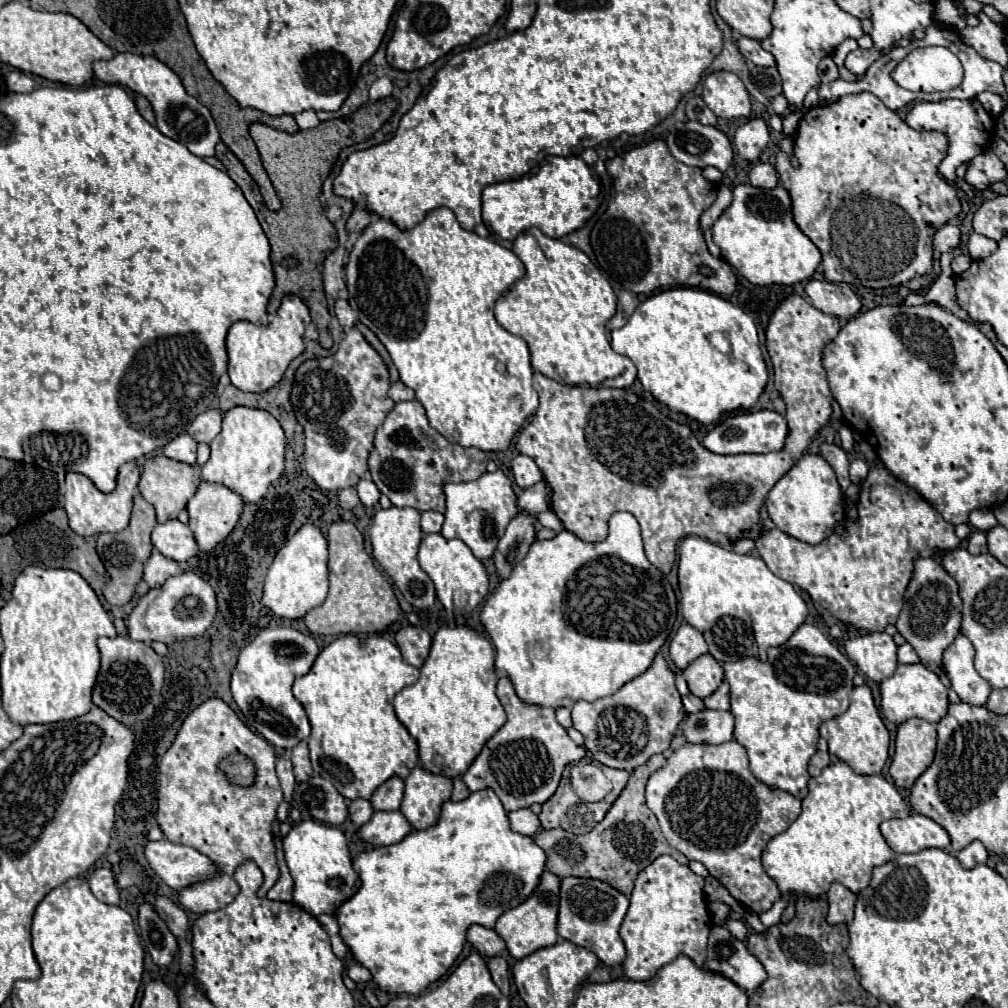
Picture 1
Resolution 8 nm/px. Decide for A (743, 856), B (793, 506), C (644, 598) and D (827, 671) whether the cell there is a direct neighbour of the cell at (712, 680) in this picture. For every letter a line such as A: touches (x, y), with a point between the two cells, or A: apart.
A: apart
B: apart
C: apart
D: touches (723, 670)

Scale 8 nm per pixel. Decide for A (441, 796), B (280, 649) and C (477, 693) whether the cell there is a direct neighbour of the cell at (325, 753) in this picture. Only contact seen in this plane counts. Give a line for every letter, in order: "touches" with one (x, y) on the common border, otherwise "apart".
A: touches (411, 770)
B: touches (299, 700)
C: touches (402, 722)

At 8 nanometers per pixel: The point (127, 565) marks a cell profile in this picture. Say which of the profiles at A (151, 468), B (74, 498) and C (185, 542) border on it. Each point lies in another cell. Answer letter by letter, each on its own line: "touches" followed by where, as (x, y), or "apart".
A: touches (150, 504)
B: touches (128, 523)
C: touches (150, 536)

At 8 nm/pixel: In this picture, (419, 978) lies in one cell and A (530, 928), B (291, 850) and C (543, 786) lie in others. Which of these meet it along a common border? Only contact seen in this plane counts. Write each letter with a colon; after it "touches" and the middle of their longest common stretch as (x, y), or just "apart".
A: touches (522, 901)
B: touches (357, 888)
C: touches (496, 796)

